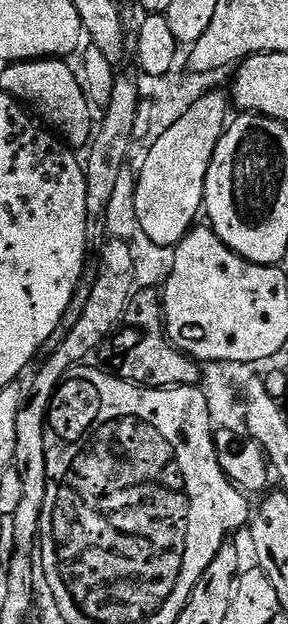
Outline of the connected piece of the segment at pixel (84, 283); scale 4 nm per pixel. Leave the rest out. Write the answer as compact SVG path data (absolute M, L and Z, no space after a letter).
M119 75L114 84L114 91L111 92L110 104L104 108L102 124L97 127L95 134L87 151L88 160L85 159L85 178L87 180L87 222L86 222L86 238L87 238L87 256L84 258L83 270L79 276L78 287L74 290L74 295L70 298L69 304L66 306L66 312L58 326L47 337L46 344L43 345L42 352L45 355L53 354L58 350L63 341L73 332L75 325L82 320L82 315L86 312L88 301L91 299L91 293L98 284L98 275L101 271L101 252L105 248L108 241L108 232L106 226L106 214L108 201L112 197L113 189L117 183L117 177L124 167L127 167L130 149L136 138L137 124L140 120L138 106L142 99L139 83L137 79Z

